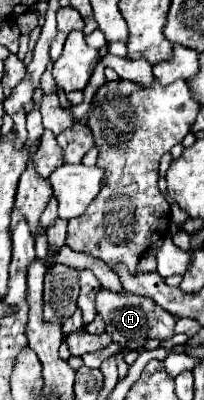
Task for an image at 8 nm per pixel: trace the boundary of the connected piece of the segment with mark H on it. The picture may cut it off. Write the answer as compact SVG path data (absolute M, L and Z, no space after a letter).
M101 290L101 294L97 294L97 312L103 316L105 324L107 324L107 332L113 334L113 342L121 344L121 348L139 348L141 344L145 344L147 338L157 338L157 340L167 340L171 338L173 326L177 322L177 318L173 314L169 314L167 310L163 310L161 306L157 306L151 298L141 298L135 294L115 294L109 290Z

